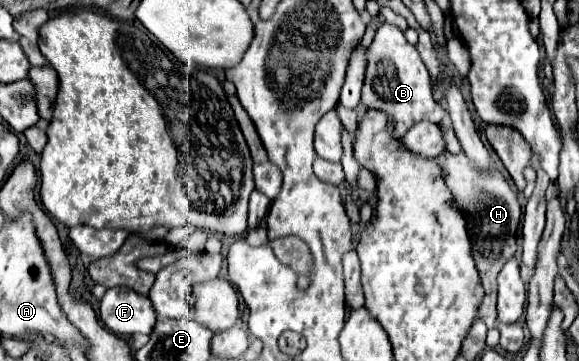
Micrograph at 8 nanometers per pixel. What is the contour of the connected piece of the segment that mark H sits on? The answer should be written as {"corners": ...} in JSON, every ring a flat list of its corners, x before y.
{"corners":[[465,153,447,155,441,169,443,169,445,183,453,195,453,203,457,205,461,213,465,213,467,231,471,233,471,249,473,249,471,253,473,253,473,261,475,261,475,267,479,271,479,277,485,289,483,303,479,305,479,317,489,329,493,329,497,321,497,309,495,309,497,273,507,263,507,259,515,255,515,249,517,249,513,231,517,231,519,221,521,221,519,193,509,187,509,183,497,169,479,171,477,167,473,167]]}

